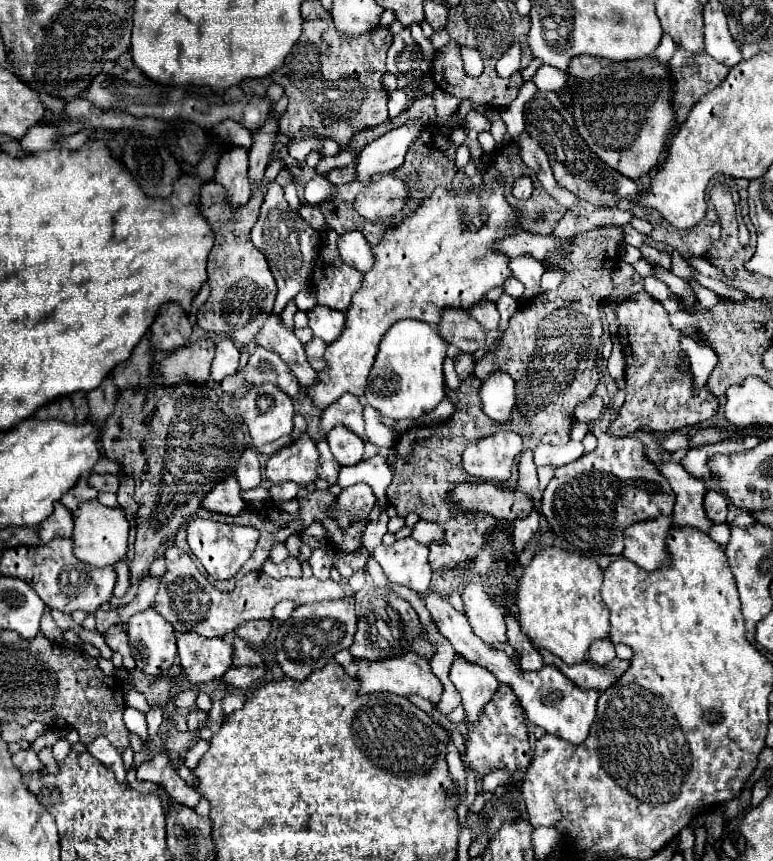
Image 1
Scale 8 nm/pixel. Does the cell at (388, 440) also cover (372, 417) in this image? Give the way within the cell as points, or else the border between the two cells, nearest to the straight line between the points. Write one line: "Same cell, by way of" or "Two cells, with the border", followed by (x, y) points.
Same cell, by way of (386, 439)

